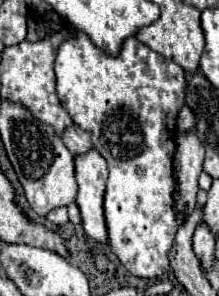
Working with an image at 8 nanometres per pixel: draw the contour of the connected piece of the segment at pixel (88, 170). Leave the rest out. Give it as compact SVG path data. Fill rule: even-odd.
M90 149L84 155L76 155L74 165L76 165L76 181L78 181L76 203L82 213L84 231L88 237L104 243L108 237L106 223L104 223L104 209L102 209L102 199L108 179L106 161L96 149Z

